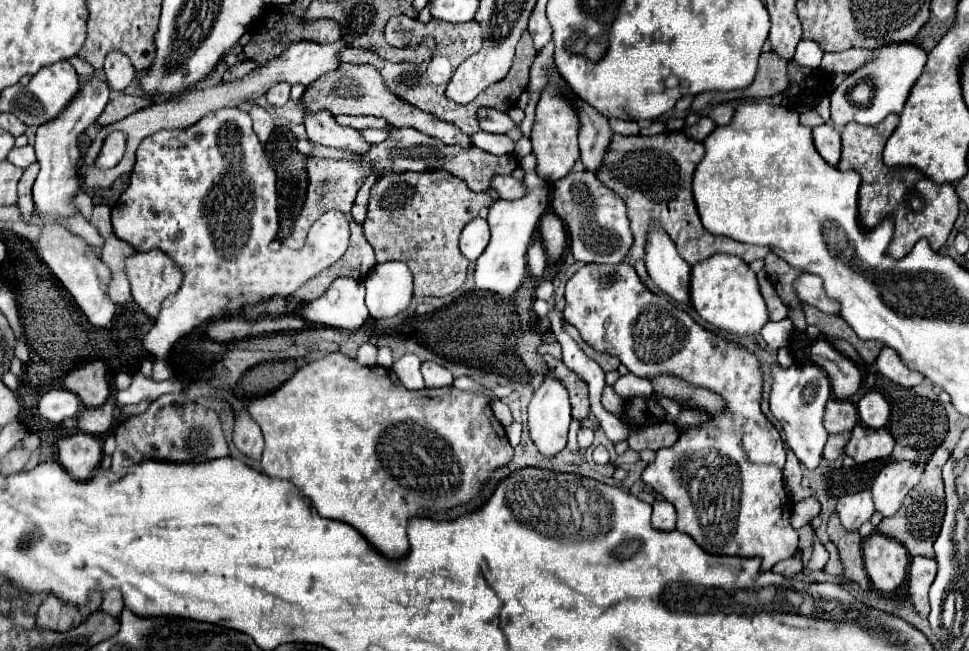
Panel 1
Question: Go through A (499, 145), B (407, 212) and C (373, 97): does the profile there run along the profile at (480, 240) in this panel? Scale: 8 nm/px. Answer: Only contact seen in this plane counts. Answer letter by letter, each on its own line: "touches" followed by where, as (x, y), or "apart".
A: apart
B: touches (459, 239)
C: apart

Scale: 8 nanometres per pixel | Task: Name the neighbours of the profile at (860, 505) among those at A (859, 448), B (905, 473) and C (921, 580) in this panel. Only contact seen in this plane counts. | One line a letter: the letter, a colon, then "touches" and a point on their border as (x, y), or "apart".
A: apart
B: touches (872, 499)
C: apart

